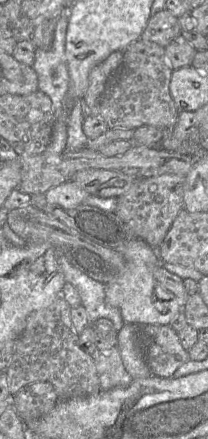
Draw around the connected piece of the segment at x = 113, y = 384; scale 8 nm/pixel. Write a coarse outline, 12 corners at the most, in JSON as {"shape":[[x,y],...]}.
{"shape":[[118,346],[95,362],[101,390],[124,388],[133,378],[123,365]]}

